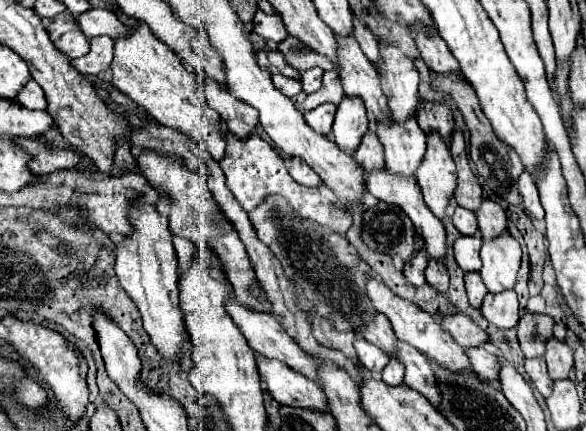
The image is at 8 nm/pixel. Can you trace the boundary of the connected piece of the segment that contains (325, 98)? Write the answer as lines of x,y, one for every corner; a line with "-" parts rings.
324,72
324,76
322,76
322,88
318,92
310,94
304,100
302,108
310,110
310,108
316,108
316,106
320,106
324,102
338,104
342,98
344,98
344,90
342,90
342,84
338,80
338,74
336,72

